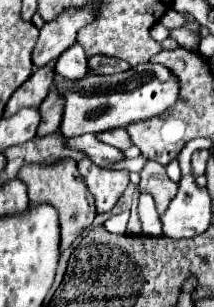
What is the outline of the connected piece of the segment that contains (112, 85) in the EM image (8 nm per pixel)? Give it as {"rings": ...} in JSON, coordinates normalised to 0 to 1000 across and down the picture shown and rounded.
{"rings":[[[706,202],[519,248],[397,248],[379,261],[266,254],[257,293],[304,319],[276,423],[313,450],[379,443],[397,430],[453,436],[528,417],[584,417],[631,391],[734,378],[734,365],[762,365],[818,339],[836,313],[836,274],[808,261],[799,235],[780,235],[780,221],[752,221],[752,208]]]}

